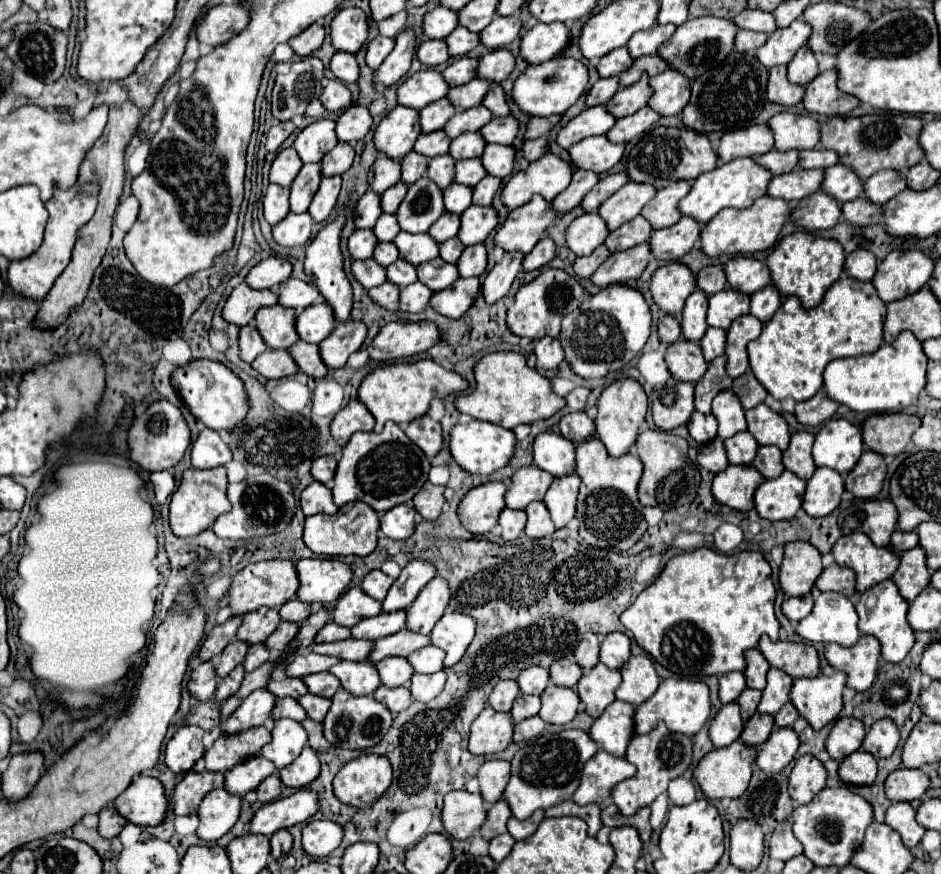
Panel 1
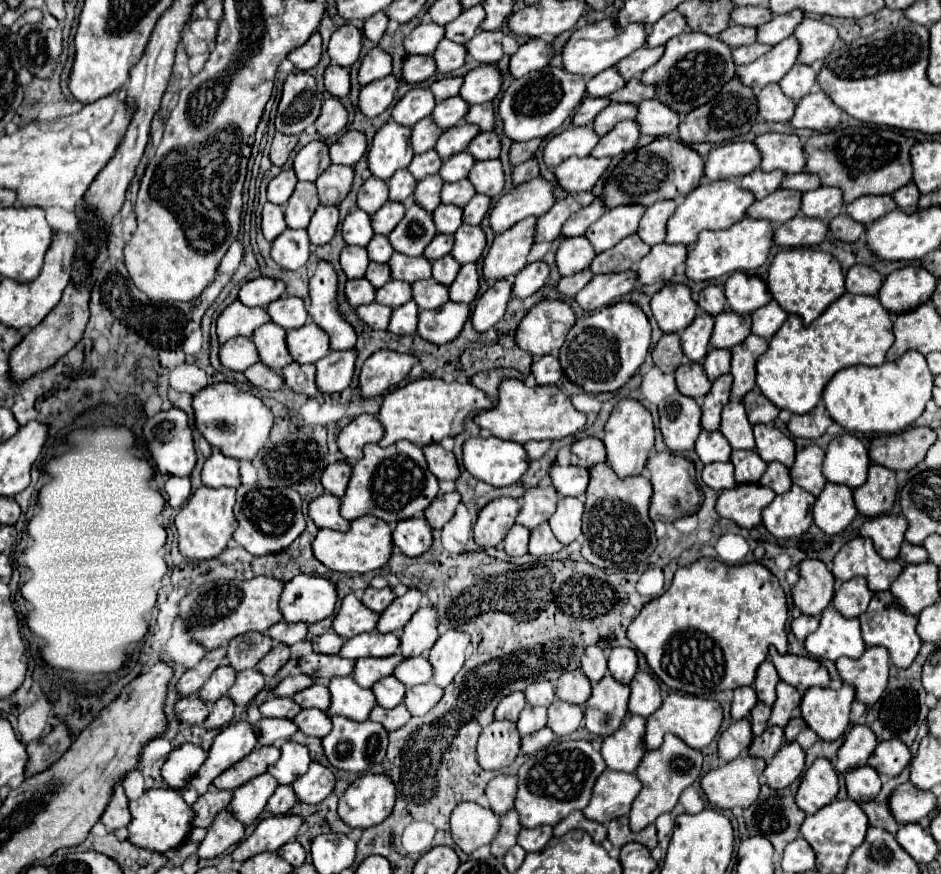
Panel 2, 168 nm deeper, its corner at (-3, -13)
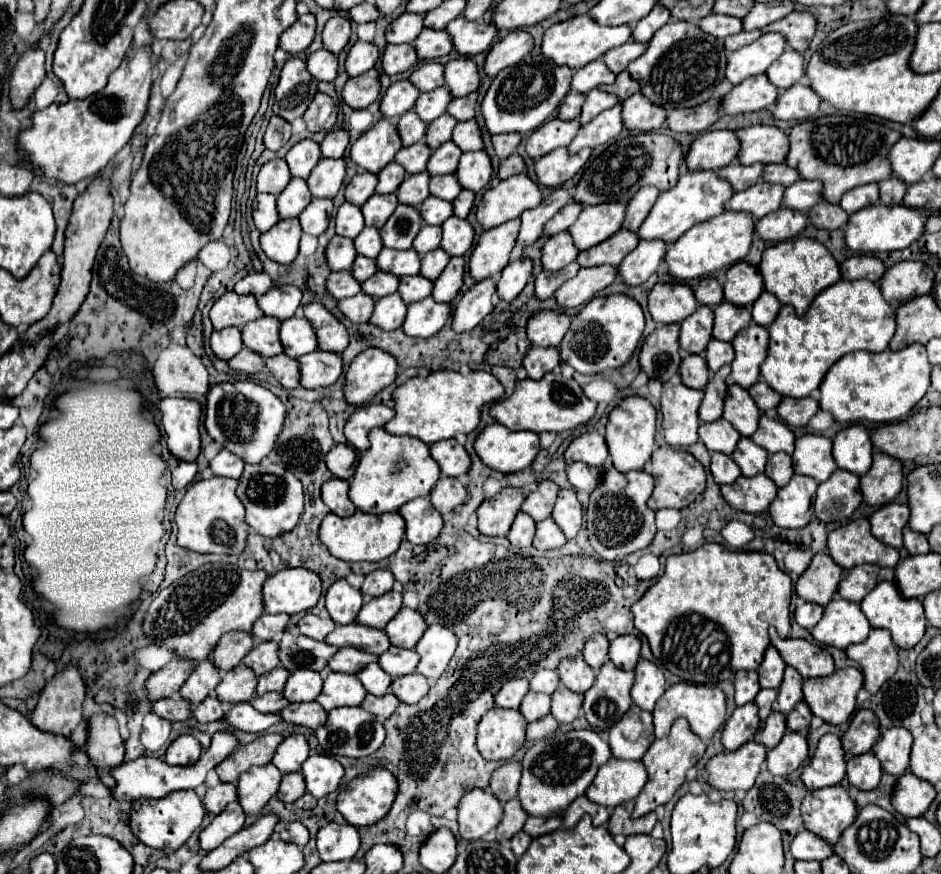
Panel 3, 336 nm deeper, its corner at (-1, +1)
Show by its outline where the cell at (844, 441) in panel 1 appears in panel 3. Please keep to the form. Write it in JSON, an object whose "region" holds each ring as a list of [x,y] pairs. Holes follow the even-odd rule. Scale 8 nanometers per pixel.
{"region":[[[852,424],[838,432],[834,438],[834,460],[838,468],[856,472],[858,476],[866,474],[872,466],[872,442],[864,426]]]}

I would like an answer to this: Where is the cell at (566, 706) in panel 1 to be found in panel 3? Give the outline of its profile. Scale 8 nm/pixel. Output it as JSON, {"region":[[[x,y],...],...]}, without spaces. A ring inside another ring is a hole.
{"region":[[[560,686],[552,694],[552,716],[560,724],[570,724],[572,720],[576,720],[580,716],[580,708],[582,708],[582,696],[568,690],[566,686]]]}

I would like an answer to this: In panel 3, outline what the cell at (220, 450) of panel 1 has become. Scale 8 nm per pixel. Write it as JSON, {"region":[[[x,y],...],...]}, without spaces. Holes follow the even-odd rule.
{"region":[[[222,450],[212,462],[210,462],[210,468],[216,476],[226,476],[226,478],[240,478],[242,476],[242,470],[244,470],[244,462],[230,454],[228,450]]]}

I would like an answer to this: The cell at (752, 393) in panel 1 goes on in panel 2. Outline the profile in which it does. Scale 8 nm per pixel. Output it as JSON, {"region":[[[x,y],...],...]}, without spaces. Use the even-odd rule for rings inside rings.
{"region":[[[758,388],[750,390],[744,398],[742,398],[742,404],[748,412],[748,420],[750,424],[770,424],[778,418],[778,412],[780,408],[776,408]]]}

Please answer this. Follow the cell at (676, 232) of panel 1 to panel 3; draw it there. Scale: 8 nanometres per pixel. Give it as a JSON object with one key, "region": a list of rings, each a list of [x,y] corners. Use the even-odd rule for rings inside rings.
{"region":[[[642,240],[618,266],[618,276],[626,286],[644,284],[658,270],[664,254],[666,254],[664,242]]]}

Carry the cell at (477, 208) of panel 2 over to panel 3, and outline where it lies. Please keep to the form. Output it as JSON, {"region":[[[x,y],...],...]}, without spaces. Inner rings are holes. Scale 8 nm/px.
{"region":[[[462,190],[462,192],[458,194],[458,198],[452,202],[452,206],[454,206],[454,216],[466,218],[468,212],[470,212],[470,208],[472,208],[472,204],[474,204],[474,192]]]}

